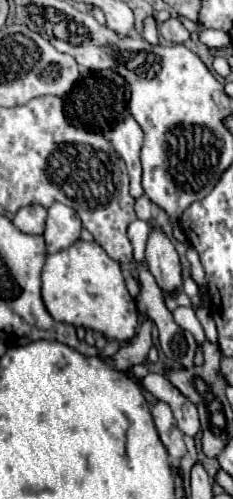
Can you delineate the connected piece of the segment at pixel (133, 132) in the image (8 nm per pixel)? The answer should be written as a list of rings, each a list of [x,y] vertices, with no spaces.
[[[124,117],[118,121],[110,131],[110,143],[114,145],[116,153],[124,159],[128,177],[130,177],[130,195],[142,197],[144,189],[142,179],[142,167],[140,167],[140,147],[144,140],[144,133],[140,125],[132,117]]]

